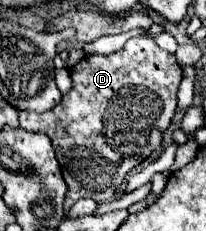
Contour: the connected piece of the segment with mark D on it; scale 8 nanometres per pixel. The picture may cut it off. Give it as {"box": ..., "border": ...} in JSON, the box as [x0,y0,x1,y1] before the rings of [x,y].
{"box":[19,35,183,211],"border":[[[139,35],[125,43],[125,47],[111,55],[85,55],[71,67],[71,89],[63,93],[59,105],[47,113],[19,111],[19,123],[25,131],[45,133],[57,153],[57,161],[63,171],[63,179],[69,185],[65,199],[65,211],[81,197],[91,197],[97,203],[111,201],[115,191],[123,183],[125,175],[139,165],[153,149],[161,145],[163,133],[169,127],[177,109],[177,87],[183,79],[183,71],[175,61],[175,55],[163,51],[153,37]]]}

